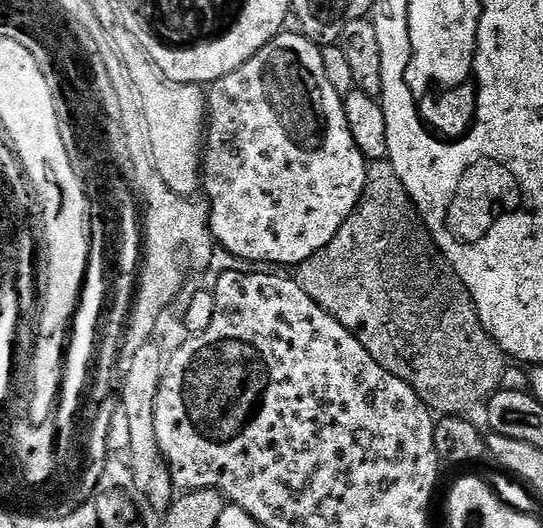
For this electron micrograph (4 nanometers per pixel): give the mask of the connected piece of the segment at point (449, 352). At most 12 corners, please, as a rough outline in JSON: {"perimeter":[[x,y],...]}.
{"perimeter":[[389,160],[299,287],[436,415],[509,366]]}

